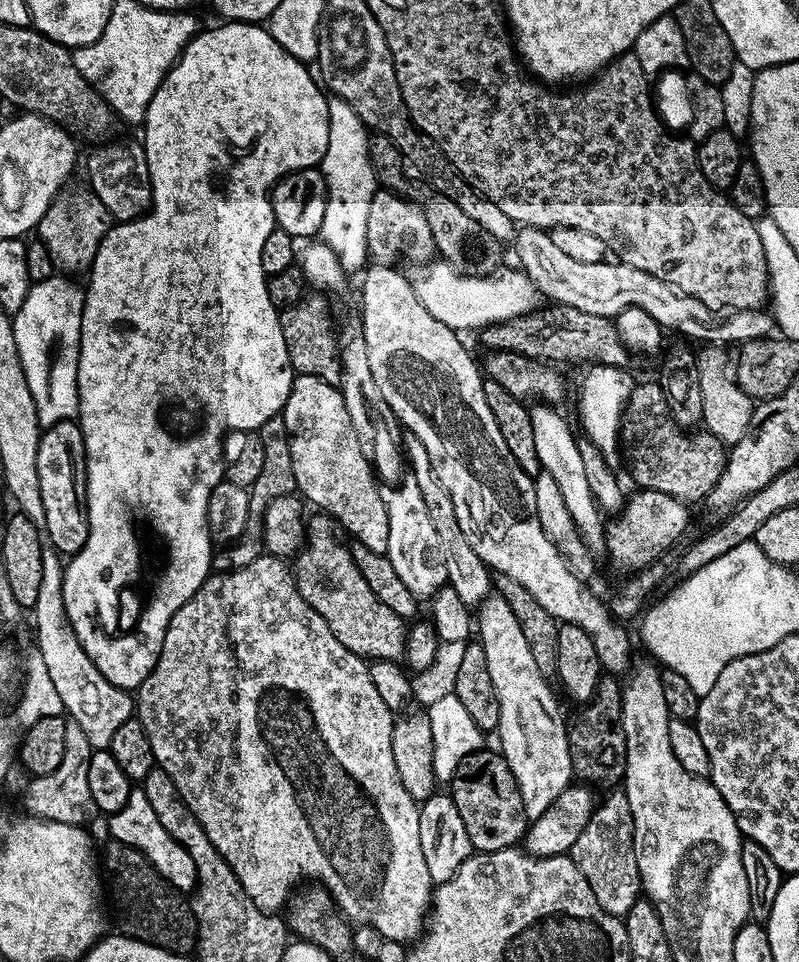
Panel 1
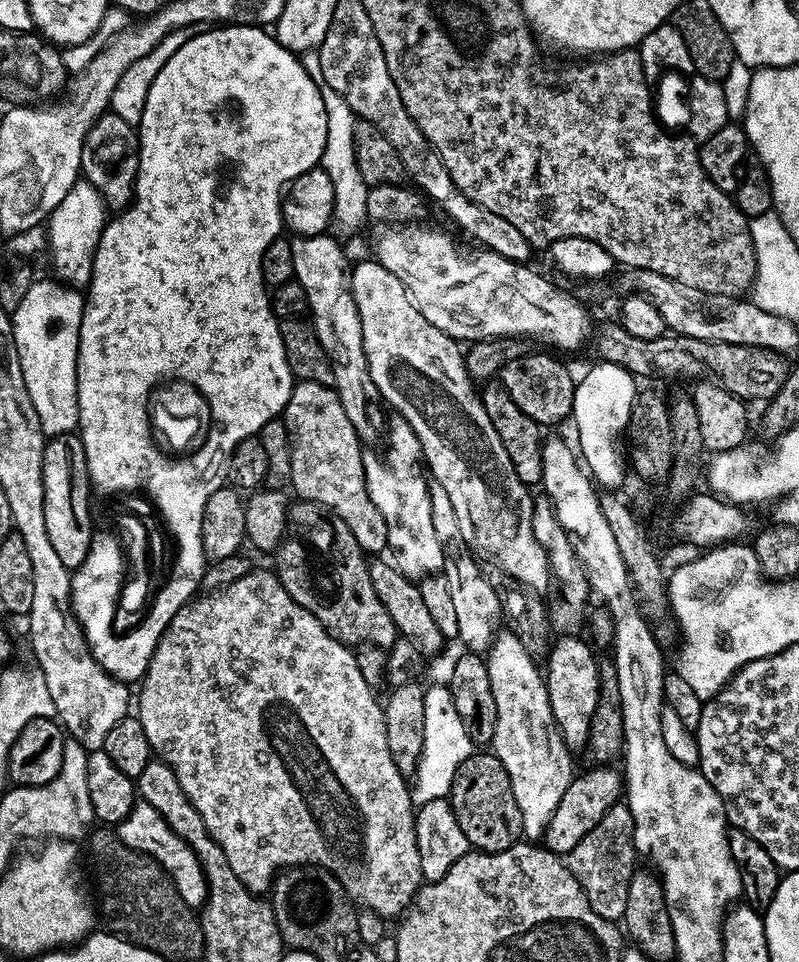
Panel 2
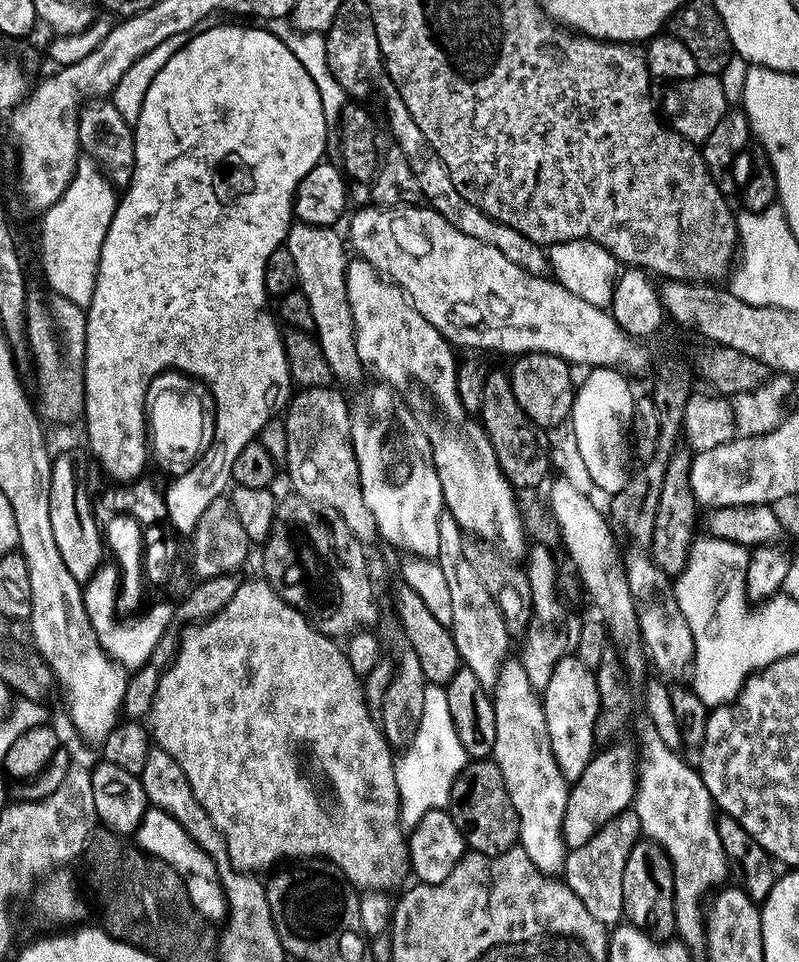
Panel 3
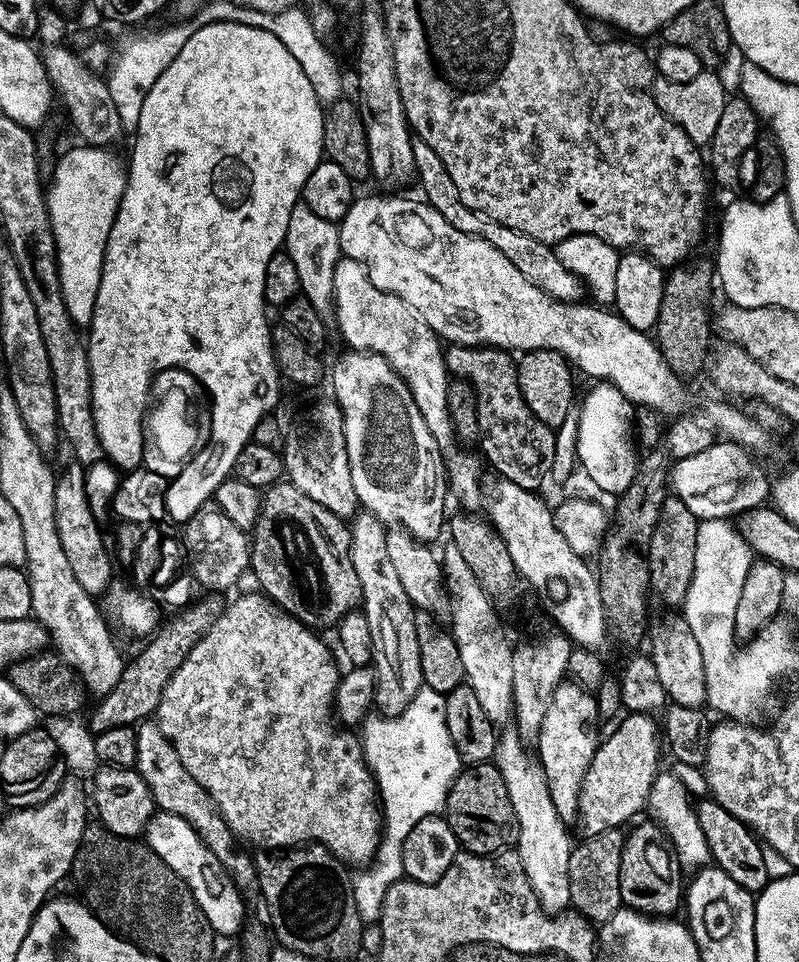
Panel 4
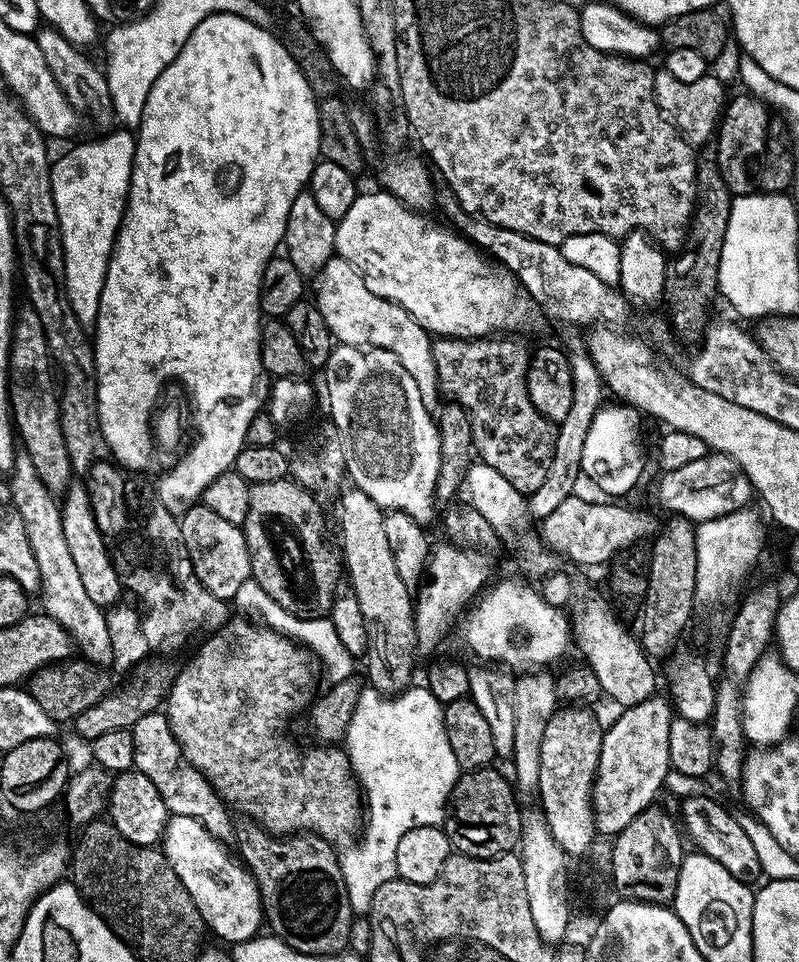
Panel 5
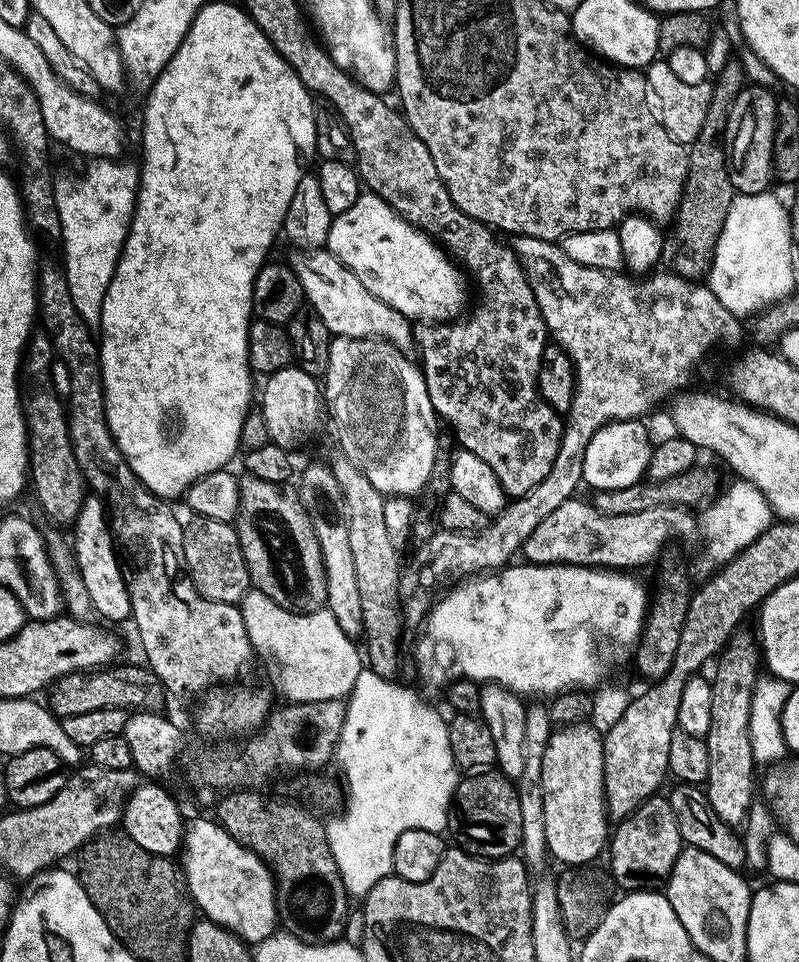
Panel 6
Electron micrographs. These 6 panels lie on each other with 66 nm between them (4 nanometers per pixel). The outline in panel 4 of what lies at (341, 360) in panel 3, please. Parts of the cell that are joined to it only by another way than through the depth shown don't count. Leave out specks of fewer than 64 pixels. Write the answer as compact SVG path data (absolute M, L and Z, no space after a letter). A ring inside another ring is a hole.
M304 203L295 204L290 210L290 226L286 226L282 248L294 261L300 291L310 306L321 314L331 313L334 308L334 270L342 259L339 227L326 218L318 218L318 214L314 214L314 210L307 208Z

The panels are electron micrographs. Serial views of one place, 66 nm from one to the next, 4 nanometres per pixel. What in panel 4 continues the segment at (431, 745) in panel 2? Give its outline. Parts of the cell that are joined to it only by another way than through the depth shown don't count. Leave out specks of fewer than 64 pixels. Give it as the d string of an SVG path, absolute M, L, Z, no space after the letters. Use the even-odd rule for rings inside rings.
M422 687L414 696L414 702L398 719L385 718L379 714L364 720L362 724L362 747L364 758L372 770L378 785L378 798L382 803L382 836L380 846L374 857L375 867L381 873L403 873L402 842L418 822L427 816L435 816L445 811L448 793L452 788L456 775L460 773L461 758L458 750L454 750L454 742L450 742L450 730L446 730L446 702L438 690ZM400 723L412 724L405 730ZM404 744L412 748L412 752L404 752ZM457 764L457 765L456 765ZM424 780L436 784L440 780L441 792L437 796L416 796L424 788Z

